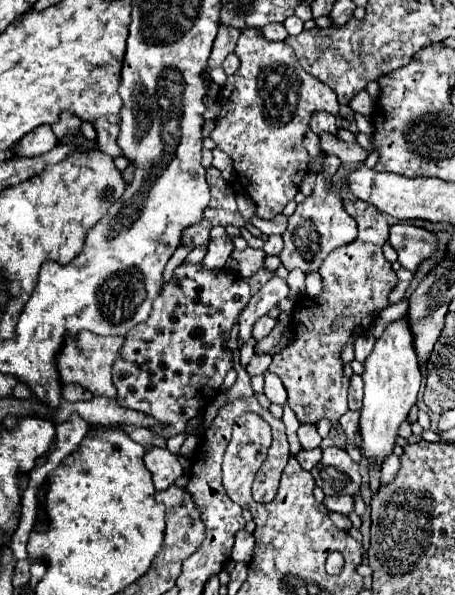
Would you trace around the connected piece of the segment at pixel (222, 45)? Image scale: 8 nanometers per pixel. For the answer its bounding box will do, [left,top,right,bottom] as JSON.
[209,25,239,69]

